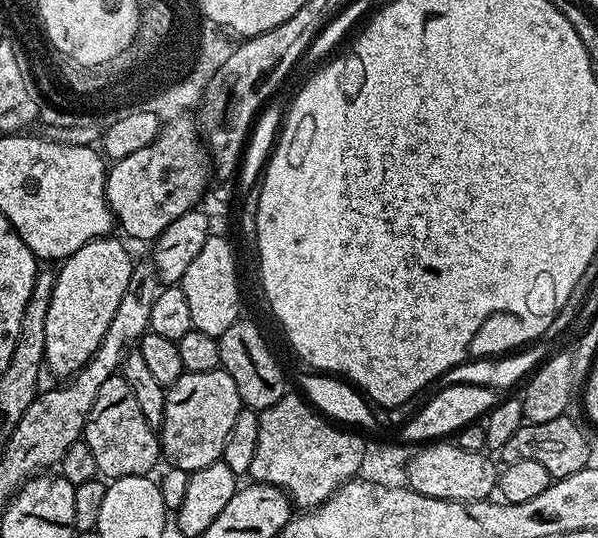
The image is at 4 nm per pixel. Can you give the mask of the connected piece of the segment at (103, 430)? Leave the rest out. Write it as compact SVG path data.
M120 374L112 375L103 381L103 389L99 389L99 397L95 397L95 405L91 405L89 419L85 423L83 442L91 445L91 453L95 453L95 465L102 476L109 475L110 480L132 475L149 475L157 459L162 458L158 432L143 417L139 405L135 402L135 393L131 393L131 385L121 378Z

